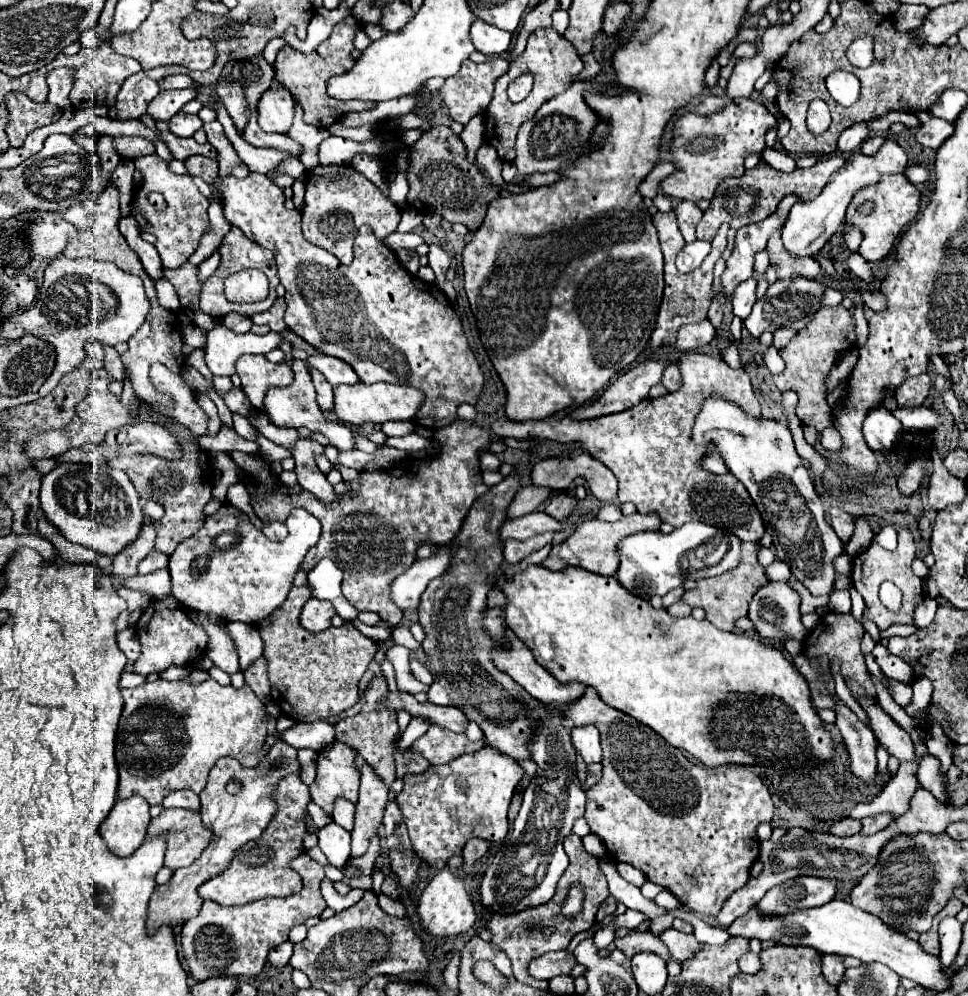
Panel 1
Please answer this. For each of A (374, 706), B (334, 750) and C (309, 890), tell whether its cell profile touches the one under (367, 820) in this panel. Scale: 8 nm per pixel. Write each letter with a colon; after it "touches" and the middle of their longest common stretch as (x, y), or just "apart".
A: touches (374, 770)
B: touches (360, 778)
C: apart

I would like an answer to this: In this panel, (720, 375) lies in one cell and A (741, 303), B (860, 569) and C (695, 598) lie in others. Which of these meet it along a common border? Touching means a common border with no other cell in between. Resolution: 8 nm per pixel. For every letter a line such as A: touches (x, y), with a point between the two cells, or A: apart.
A: apart
B: apart
C: touches (750, 541)

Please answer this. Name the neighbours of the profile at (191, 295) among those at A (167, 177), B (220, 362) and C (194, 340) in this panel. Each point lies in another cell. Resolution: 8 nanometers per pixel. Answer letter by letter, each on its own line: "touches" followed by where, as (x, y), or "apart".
A: touches (176, 267)
B: touches (212, 328)
C: touches (198, 327)

